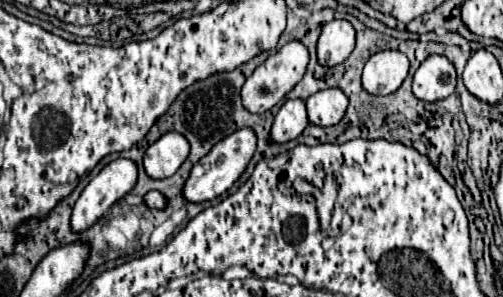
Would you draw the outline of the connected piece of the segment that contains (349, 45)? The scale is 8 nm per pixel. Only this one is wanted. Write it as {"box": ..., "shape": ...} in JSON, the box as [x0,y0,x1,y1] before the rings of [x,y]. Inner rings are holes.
{"box":[317,20,355,66],"shape":[[[333,20],[323,26],[323,32],[317,42],[319,64],[337,66],[341,64],[355,48],[355,28],[347,20]]]}

